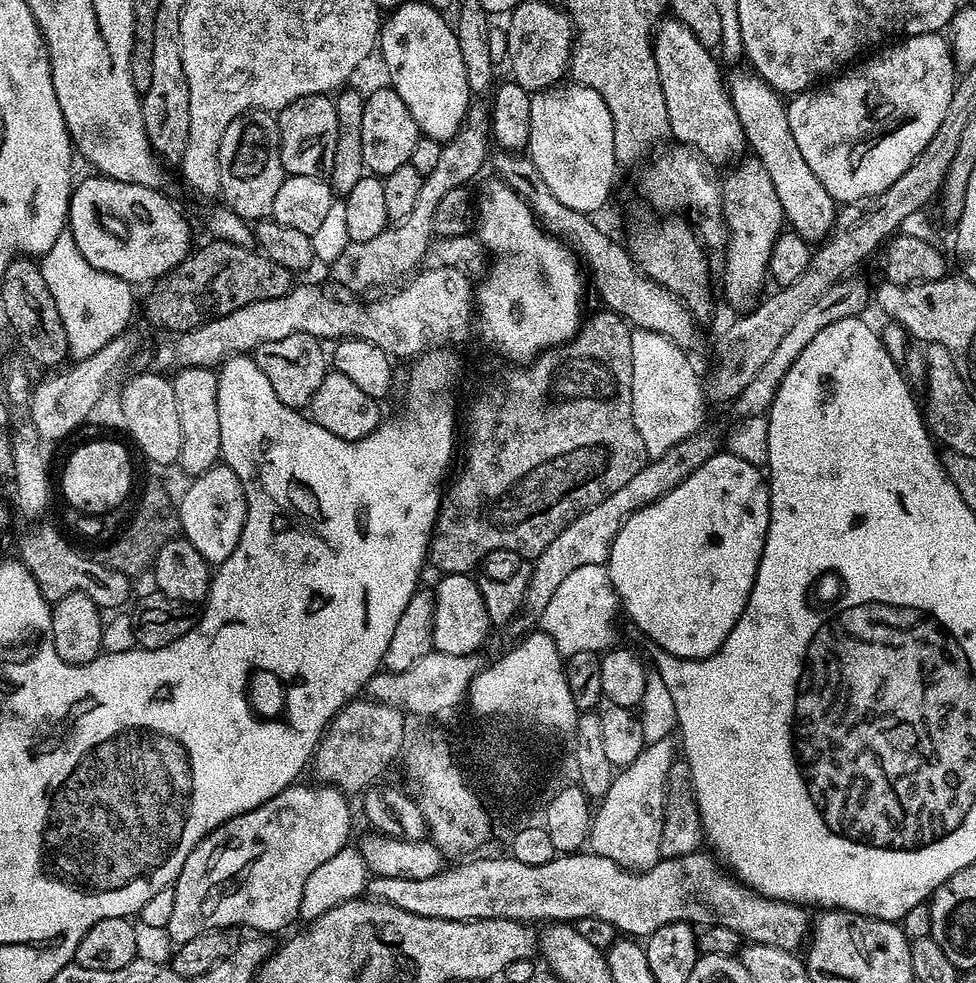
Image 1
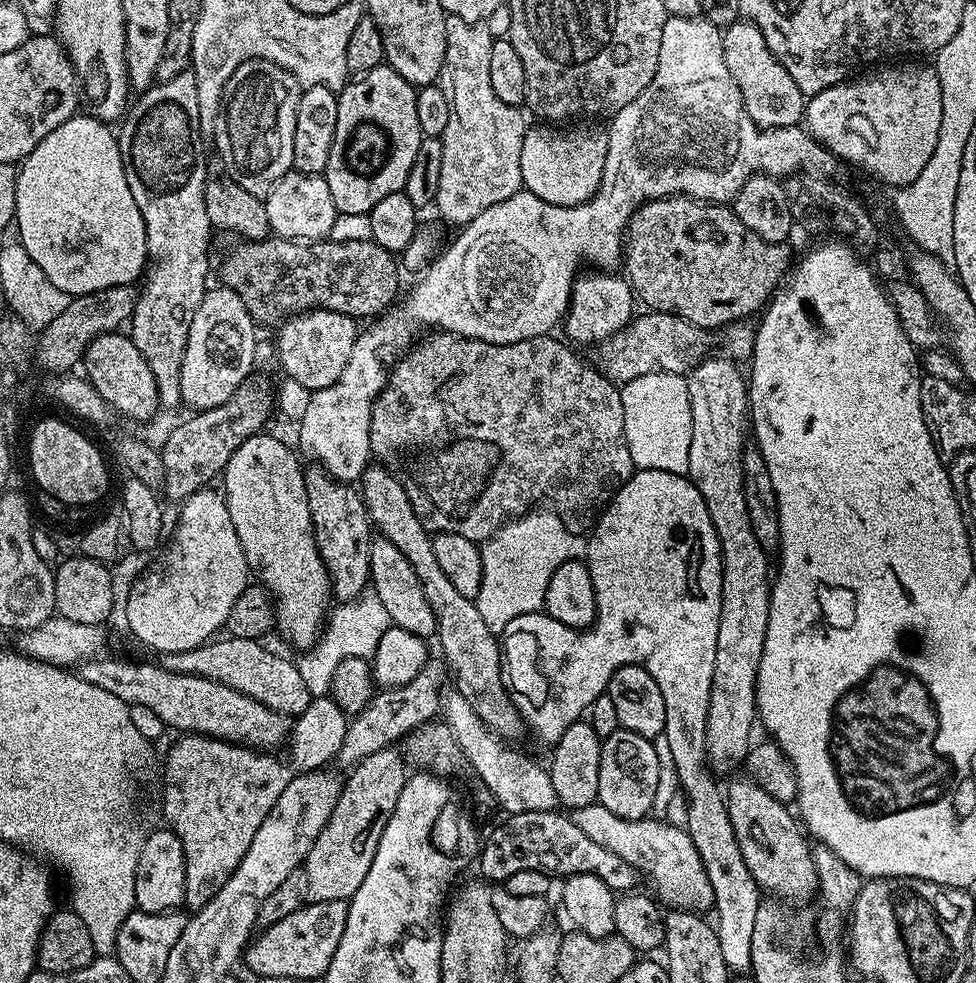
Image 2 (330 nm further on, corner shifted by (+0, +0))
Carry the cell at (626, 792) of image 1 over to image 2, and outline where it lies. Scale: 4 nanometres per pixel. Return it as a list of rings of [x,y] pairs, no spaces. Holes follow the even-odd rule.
[[[708,356],[698,363],[687,375],[688,393],[690,394],[691,406],[691,442],[690,442],[690,455],[688,476],[692,483],[695,485],[700,494],[702,494],[703,501],[706,502],[707,510],[710,512],[711,521],[714,522],[715,532],[718,534],[720,547],[721,547],[721,560],[723,562],[723,576],[722,576],[722,614],[720,615],[717,649],[714,654],[714,678],[710,686],[710,710],[708,711],[708,729],[706,730],[706,746],[708,747],[708,762],[713,773],[721,774],[720,772],[728,772],[731,768],[740,768],[743,765],[745,758],[748,757],[748,749],[753,743],[752,737],[752,723],[757,723],[758,717],[756,714],[756,675],[758,674],[758,662],[761,661],[762,650],[765,644],[766,622],[769,620],[769,594],[771,592],[770,585],[770,568],[768,572],[768,552],[760,546],[750,518],[748,510],[746,510],[745,498],[745,480],[746,476],[743,470],[743,459],[745,454],[746,444],[744,440],[746,434],[748,435],[748,417],[750,409],[748,407],[748,386],[747,379],[744,374],[738,370],[739,366],[733,359],[723,356],[724,358],[713,358]]]

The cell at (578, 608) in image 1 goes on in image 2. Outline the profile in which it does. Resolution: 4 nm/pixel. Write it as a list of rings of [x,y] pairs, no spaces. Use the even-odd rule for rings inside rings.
[[[529,510],[523,516],[508,521],[504,527],[498,529],[488,540],[483,541],[480,548],[482,558],[482,586],[476,595],[476,609],[482,614],[482,622],[490,626],[494,633],[503,633],[504,628],[514,618],[522,614],[539,612],[544,607],[546,586],[550,586],[550,578],[558,566],[567,560],[581,559],[588,551],[588,541],[583,535],[571,532],[567,524],[551,510],[536,512]]]

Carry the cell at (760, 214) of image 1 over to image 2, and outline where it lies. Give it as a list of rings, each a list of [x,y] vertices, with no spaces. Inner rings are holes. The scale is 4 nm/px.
[[[741,18],[723,29],[722,58],[726,58],[726,70],[730,70],[742,94],[746,114],[761,130],[799,125],[805,119],[806,97],[794,86],[794,78],[790,78],[786,66],[774,58],[770,46],[766,46],[766,38],[762,38],[762,30],[751,20]]]

